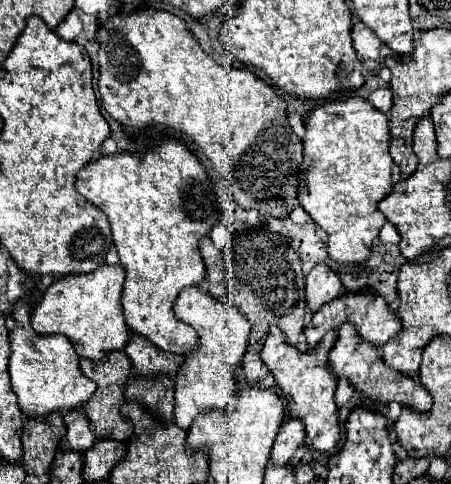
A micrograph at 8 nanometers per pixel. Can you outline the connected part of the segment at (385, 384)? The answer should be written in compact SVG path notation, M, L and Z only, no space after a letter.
M344 324L338 330L338 340L334 344L334 348L330 350L328 356L328 368L334 376L338 378L346 378L358 392L366 394L366 398L370 398L372 402L380 402L380 404L390 404L390 402L398 402L402 406L414 408L416 412L428 412L432 408L432 396L424 390L424 386L414 380L408 378L392 368L386 368L382 358L378 358L376 348L366 344L354 330L352 324Z

